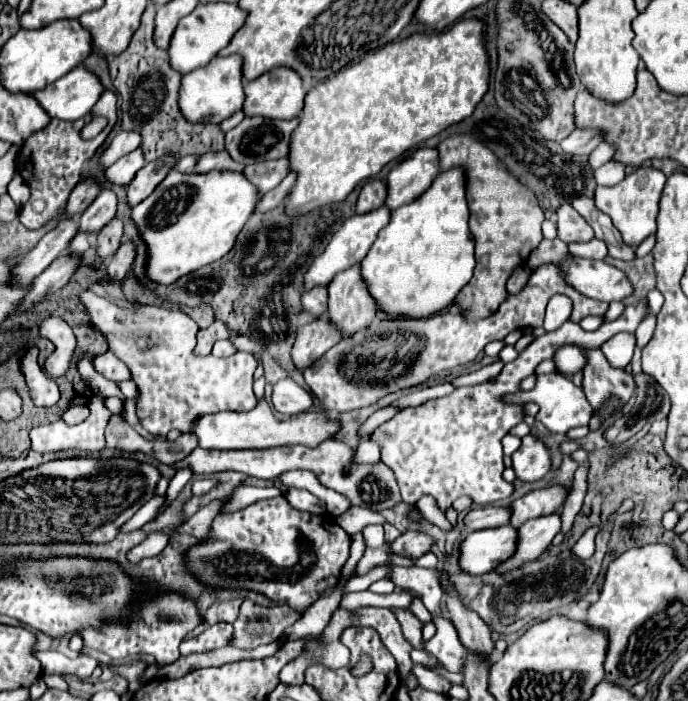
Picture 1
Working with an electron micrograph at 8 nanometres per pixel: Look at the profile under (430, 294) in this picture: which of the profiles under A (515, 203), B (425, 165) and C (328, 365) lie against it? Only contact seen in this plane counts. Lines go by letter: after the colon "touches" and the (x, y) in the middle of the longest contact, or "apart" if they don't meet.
A: touches (468, 226)
B: touches (417, 196)
C: touches (418, 317)

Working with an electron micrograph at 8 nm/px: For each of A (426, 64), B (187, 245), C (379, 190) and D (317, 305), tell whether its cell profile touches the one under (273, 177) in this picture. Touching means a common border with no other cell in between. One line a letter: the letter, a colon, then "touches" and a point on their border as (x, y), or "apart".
A: touches (289, 163)
B: touches (252, 182)
C: apart
D: apart

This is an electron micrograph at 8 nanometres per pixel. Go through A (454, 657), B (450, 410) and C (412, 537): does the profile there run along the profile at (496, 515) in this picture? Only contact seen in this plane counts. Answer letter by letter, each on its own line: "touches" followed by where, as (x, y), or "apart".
A: apart
B: touches (484, 506)
C: apart

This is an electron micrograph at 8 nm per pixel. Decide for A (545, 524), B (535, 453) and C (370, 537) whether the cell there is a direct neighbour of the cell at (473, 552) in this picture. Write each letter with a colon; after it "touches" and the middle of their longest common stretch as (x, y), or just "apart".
A: touches (514, 553)
B: apart
C: apart

